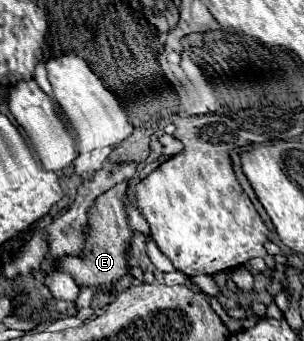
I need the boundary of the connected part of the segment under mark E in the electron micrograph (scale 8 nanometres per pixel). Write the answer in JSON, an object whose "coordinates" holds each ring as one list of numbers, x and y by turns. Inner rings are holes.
{"coordinates":[[126,183,112,187,110,191,106,191,104,195,100,195,94,201,94,207,90,209,90,227,88,227,86,247,84,247,82,255,66,257,60,261,60,269,70,273,80,287,100,287,102,289,110,283,116,283,122,275,128,273,126,257,128,257,132,231,128,227,124,203,120,199,120,195,124,195,122,191,126,191]]}

